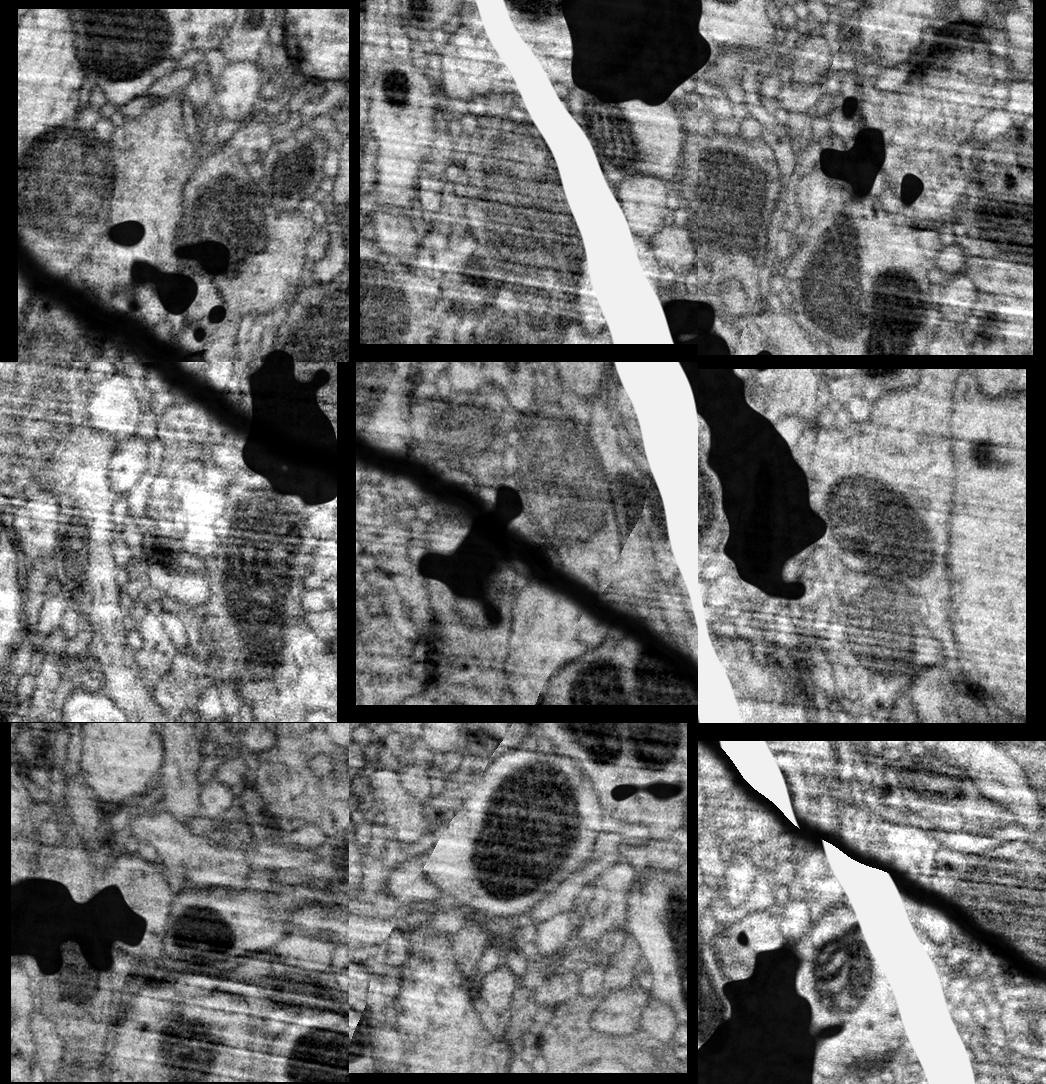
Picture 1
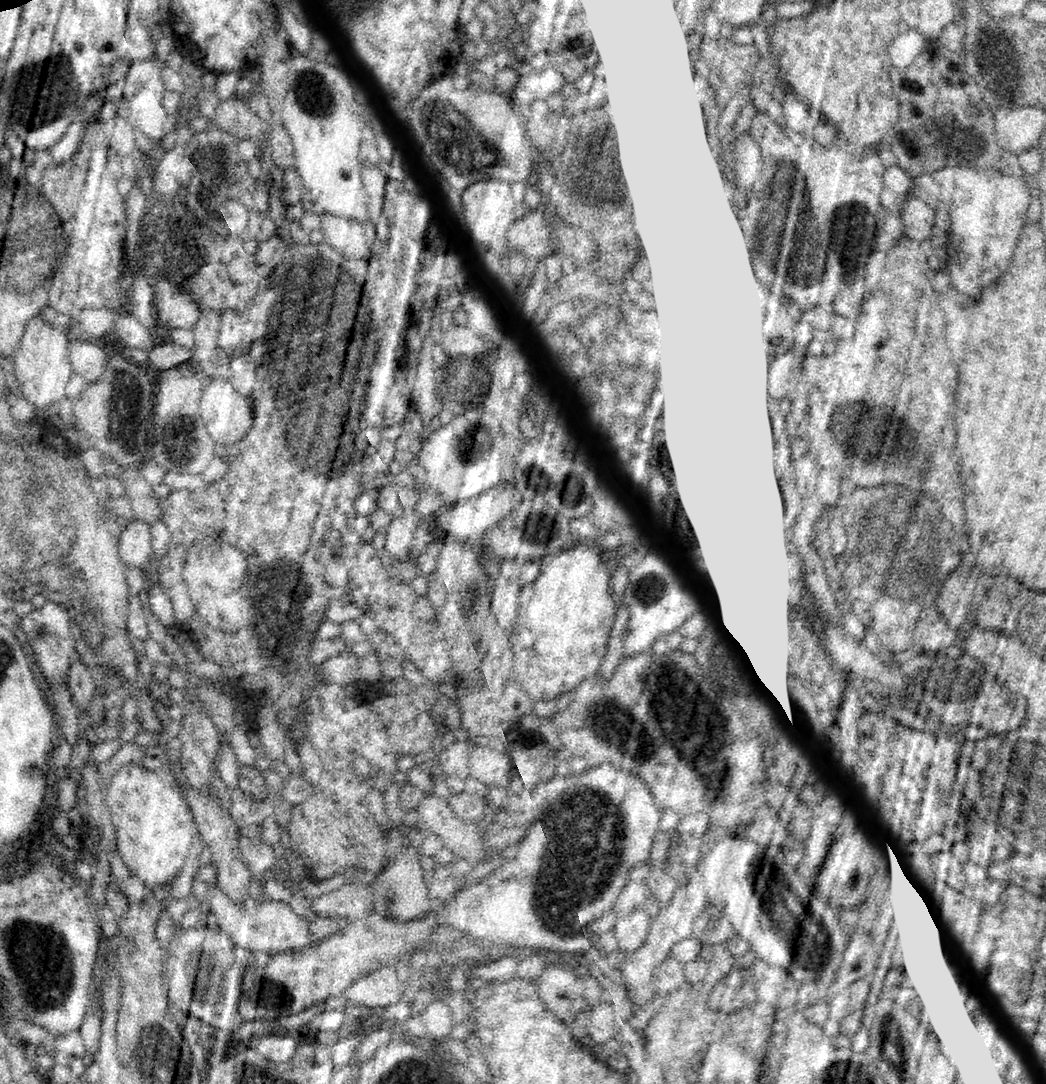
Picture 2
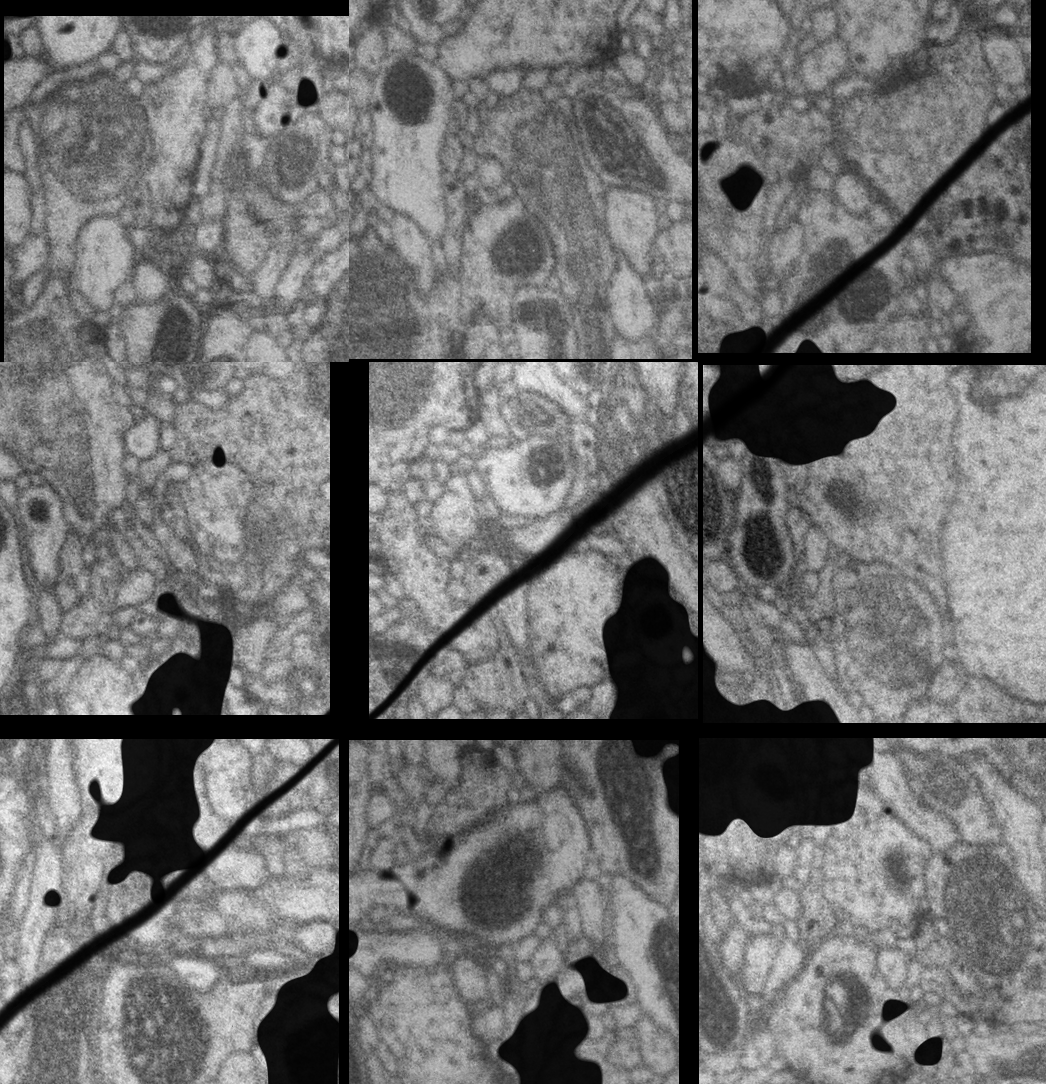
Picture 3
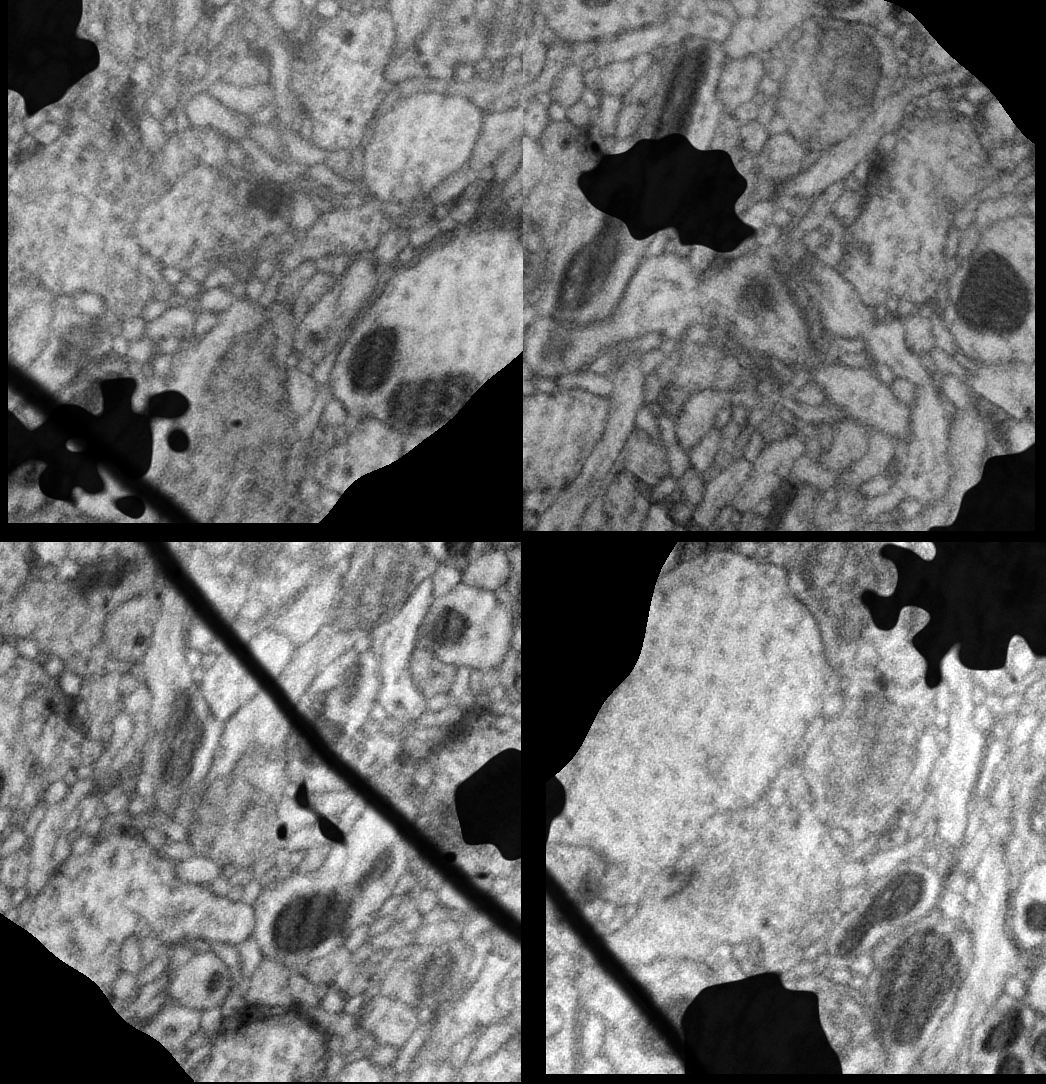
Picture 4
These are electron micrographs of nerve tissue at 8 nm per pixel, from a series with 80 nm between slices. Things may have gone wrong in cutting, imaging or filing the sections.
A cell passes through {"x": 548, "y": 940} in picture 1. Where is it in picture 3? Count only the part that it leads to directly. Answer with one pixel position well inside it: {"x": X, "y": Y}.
{"x": 549, "y": 959}

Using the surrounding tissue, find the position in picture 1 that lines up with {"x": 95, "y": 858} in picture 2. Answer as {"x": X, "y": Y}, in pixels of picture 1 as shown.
{"x": 49, "y": 763}

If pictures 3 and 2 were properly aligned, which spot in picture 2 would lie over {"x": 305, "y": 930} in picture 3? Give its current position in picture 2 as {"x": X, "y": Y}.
{"x": 370, "y": 979}

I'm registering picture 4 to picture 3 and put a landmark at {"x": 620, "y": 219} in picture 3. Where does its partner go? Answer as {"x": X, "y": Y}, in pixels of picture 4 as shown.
{"x": 240, "y": 692}

